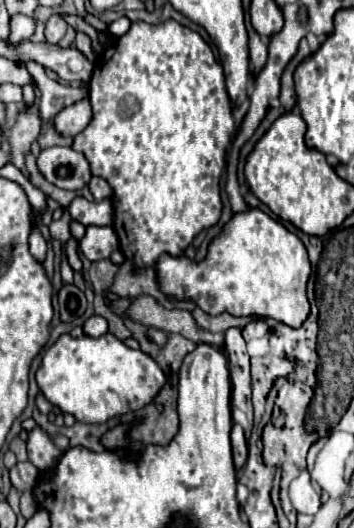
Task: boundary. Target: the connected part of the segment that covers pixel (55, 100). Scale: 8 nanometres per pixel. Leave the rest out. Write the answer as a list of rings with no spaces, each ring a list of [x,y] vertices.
[[[27,62],[25,68],[29,70],[33,80],[41,88],[39,112],[41,112],[43,120],[51,120],[59,110],[63,110],[65,106],[71,106],[73,102],[77,102],[77,100],[87,96],[87,84],[77,86],[77,88],[61,86],[59,82],[49,80],[47,74],[45,74],[45,68],[41,64],[37,64],[37,62]]]

